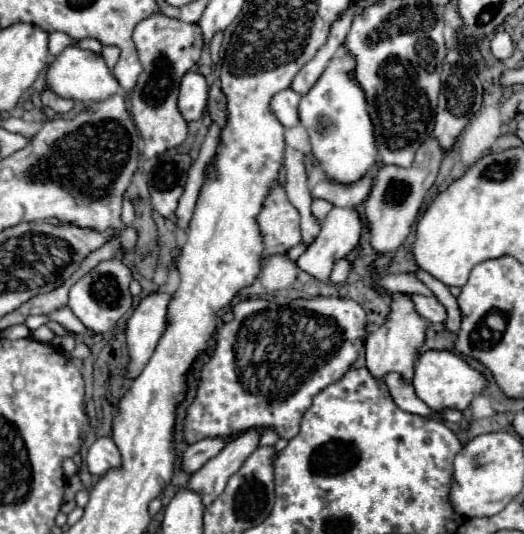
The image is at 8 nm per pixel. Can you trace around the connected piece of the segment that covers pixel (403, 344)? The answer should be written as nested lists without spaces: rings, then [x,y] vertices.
[[[395,293],[393,295],[391,313],[389,313],[387,321],[379,329],[371,331],[369,337],[367,337],[367,341],[365,341],[367,371],[377,381],[385,381],[385,375],[389,375],[389,373],[399,373],[401,381],[409,383],[411,377],[413,377],[415,357],[417,357],[419,347],[423,345],[423,339],[425,339],[425,327],[427,327],[427,321],[415,313],[409,295]]]

